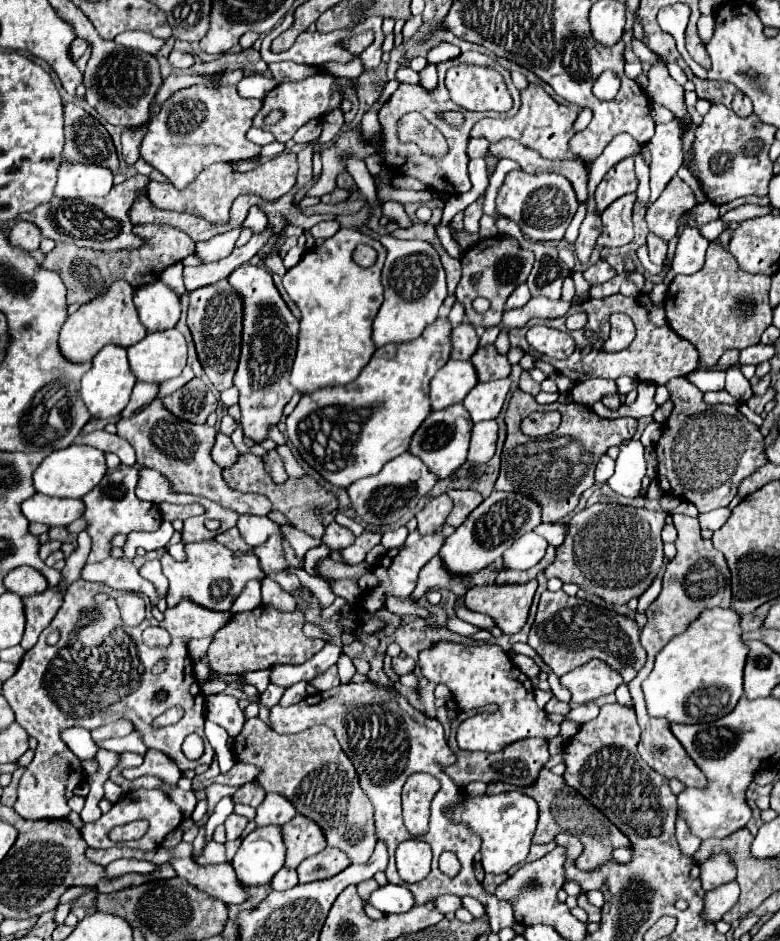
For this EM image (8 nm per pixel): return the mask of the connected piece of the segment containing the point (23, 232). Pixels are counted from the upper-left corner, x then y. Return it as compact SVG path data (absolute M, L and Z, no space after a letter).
M18 220L16 226L10 230L10 244L14 248L20 248L20 250L26 250L26 252L32 252L40 246L40 240L42 240L42 232L36 224L32 222L22 222Z

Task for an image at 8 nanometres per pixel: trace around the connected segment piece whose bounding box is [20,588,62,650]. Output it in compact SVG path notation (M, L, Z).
M48 588L42 594L24 598L22 602L24 602L24 612L26 612L26 630L24 630L24 638L20 646L24 650L30 650L38 642L40 632L48 628L48 624L56 616L62 600L60 596L56 596L56 588Z

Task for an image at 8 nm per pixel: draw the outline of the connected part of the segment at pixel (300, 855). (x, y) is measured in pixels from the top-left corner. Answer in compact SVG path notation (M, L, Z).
M300 814L282 826L282 840L286 844L284 868L290 870L298 868L298 864L308 856L314 856L326 848L324 834L320 832L320 828Z

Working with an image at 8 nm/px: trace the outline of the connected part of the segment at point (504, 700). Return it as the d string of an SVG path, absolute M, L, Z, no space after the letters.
M438 642L420 652L418 666L424 678L450 688L456 708L460 712L484 704L498 704L500 712L496 710L494 714L474 714L472 718L460 724L456 738L462 750L495 753L516 740L524 740L524 738L552 740L554 736L558 736L560 726L552 724L546 718L544 710L536 706L532 680L512 664L510 656L500 646L496 644L466 646L454 642Z

